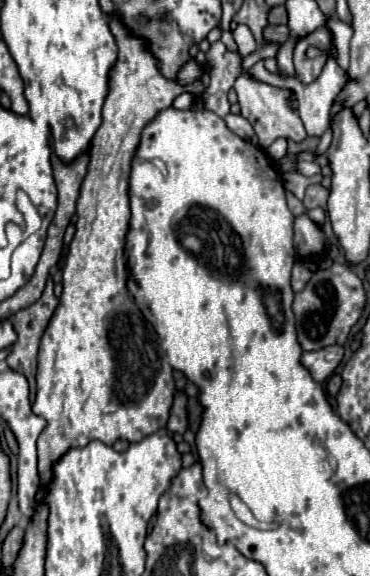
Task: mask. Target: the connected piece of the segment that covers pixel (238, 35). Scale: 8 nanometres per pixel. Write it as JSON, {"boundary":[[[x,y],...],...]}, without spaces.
{"boundary":[[[239,24],[235,30],[233,30],[233,38],[239,46],[239,54],[241,56],[249,56],[253,50],[255,50],[255,38],[251,34],[251,30],[243,24]]]}

